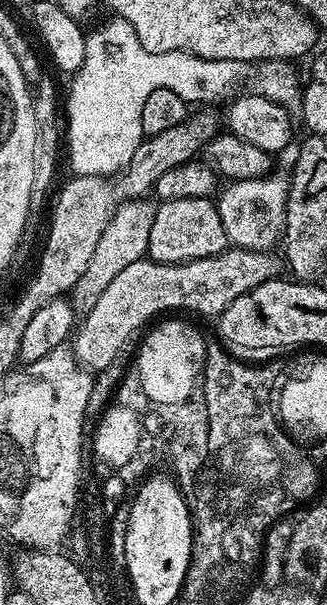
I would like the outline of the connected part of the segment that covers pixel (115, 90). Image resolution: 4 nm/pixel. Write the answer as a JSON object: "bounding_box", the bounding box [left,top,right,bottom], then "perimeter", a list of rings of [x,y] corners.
{"bounding_box":[68,20,302,178],"perimeter":[[[111,20],[87,34],[84,65],[75,72],[76,82],[68,93],[68,161],[73,174],[111,178],[127,167],[134,151],[138,151],[141,141],[145,140],[142,103],[146,103],[146,95],[155,89],[184,90],[191,85],[220,85],[222,90],[235,94],[243,81],[250,81],[256,75],[257,94],[289,111],[300,108],[302,77],[296,74],[297,66],[293,62],[273,61],[267,67],[257,68],[260,70],[255,73],[252,70],[255,68],[246,61],[201,59],[186,51],[146,51],[130,22]]]}

